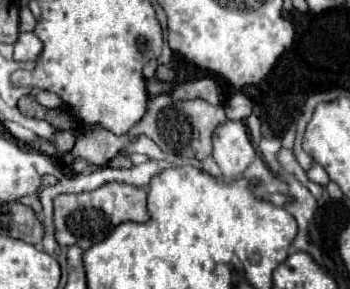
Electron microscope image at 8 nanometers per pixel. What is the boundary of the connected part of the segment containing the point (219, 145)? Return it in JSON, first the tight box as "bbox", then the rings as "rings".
{"bbox":[214,120,256,180],"rings":[[[226,120],[214,130],[214,160],[222,170],[226,180],[238,178],[256,158],[254,144],[250,140],[248,128],[244,122]]]}

